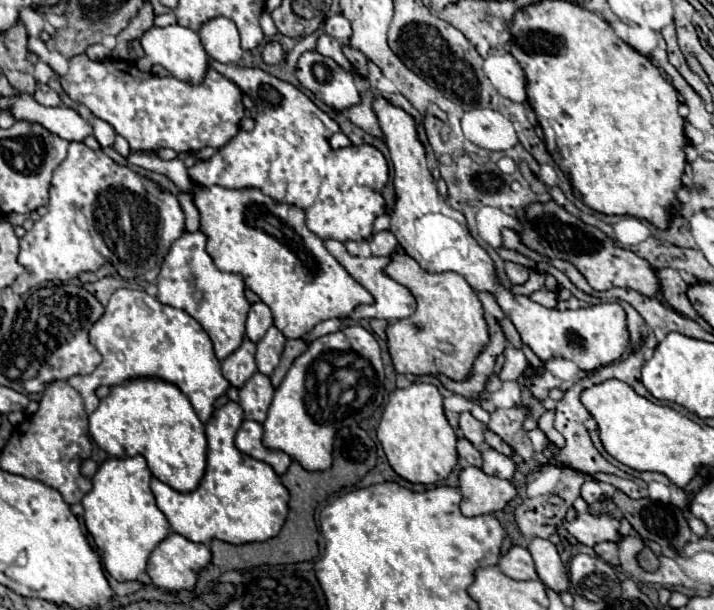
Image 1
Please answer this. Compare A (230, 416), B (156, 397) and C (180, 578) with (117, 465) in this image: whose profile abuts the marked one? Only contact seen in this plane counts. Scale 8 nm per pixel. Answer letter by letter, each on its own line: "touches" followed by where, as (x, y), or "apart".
A: touches (158, 506)
B: touches (135, 455)
C: touches (152, 550)

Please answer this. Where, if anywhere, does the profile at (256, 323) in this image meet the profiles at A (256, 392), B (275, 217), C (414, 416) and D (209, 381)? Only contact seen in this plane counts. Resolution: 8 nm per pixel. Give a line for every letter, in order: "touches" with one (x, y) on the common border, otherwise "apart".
A: apart
B: touches (270, 310)
C: apart
D: apart

